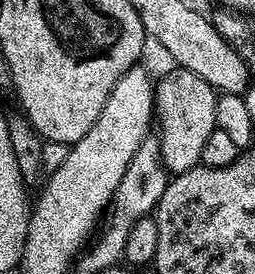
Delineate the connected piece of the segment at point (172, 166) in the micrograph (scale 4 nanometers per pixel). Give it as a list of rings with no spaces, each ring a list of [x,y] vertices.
[[[179,68],[176,74],[167,74],[158,79],[153,90],[153,114],[159,118],[159,158],[172,175],[183,174],[186,170],[200,165],[205,140],[217,129],[215,124],[216,91],[205,80],[193,72]]]

